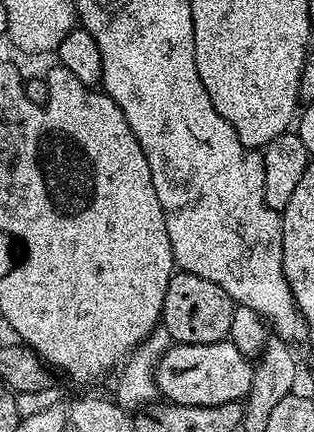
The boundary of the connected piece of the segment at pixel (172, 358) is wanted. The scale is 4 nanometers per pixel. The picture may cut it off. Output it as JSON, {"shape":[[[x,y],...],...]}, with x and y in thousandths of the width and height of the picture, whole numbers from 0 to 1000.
{"shape":[[[729,785],[672,796],[554,796],[506,836],[494,856],[494,884],[503,889],[506,910],[538,933],[586,940],[701,940],[742,926],[780,928],[803,894],[809,850],[799,826],[764,819],[764,810],[752,810],[752,801],[739,801]]]}

